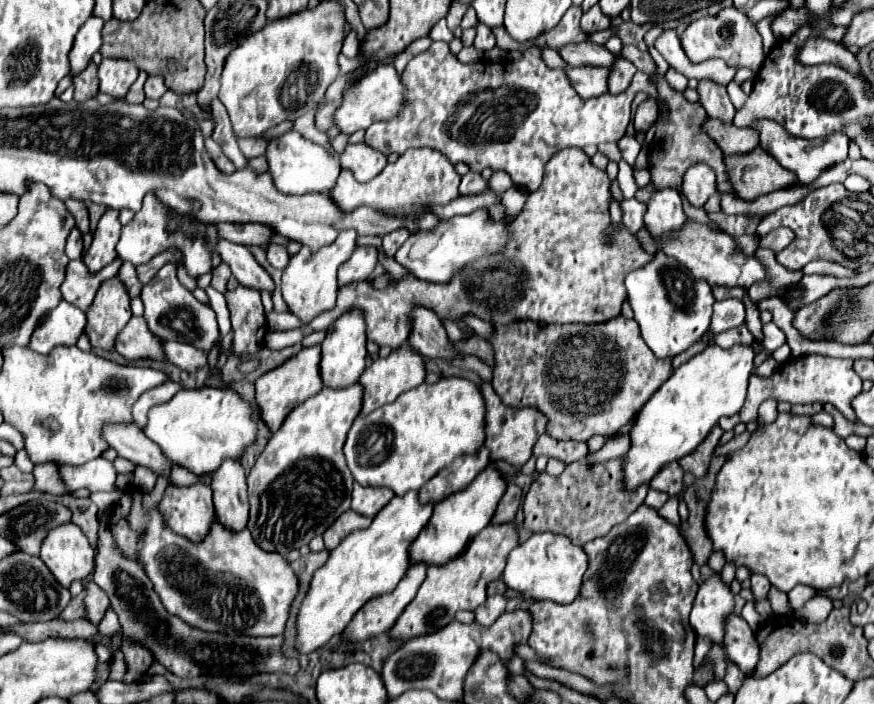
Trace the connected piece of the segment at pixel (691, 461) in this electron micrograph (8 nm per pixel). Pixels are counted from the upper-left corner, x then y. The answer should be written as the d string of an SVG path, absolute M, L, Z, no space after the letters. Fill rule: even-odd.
M714 426L712 432L710 432L710 436L706 436L706 440L698 446L698 452L694 452L690 456L684 456L678 464L686 472L694 474L694 478L704 478L708 474L708 468L710 468L712 452L714 452L714 448L716 448L716 444L718 444L718 440L720 440L722 434L724 434L724 430L720 426Z

